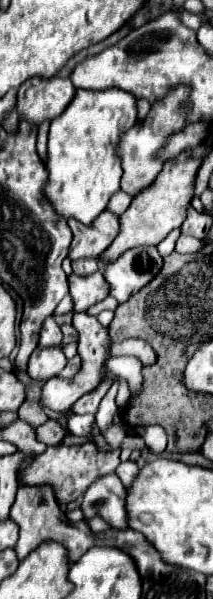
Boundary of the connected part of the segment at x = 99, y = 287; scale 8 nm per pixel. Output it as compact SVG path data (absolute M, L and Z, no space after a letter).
M94 272L88 276L68 276L70 282L70 296L74 300L74 310L76 312L86 312L92 304L104 300L110 294L110 286L102 272Z

